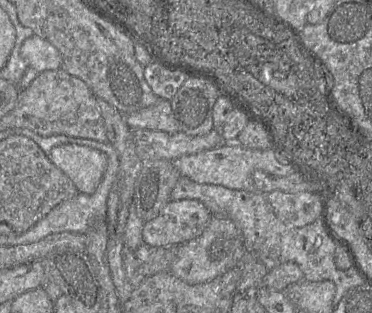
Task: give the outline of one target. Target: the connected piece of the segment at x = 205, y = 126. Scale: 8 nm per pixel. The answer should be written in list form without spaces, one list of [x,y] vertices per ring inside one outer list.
[[[187,78],[170,100],[179,130],[190,136],[202,136],[213,129],[212,109],[220,93],[206,78]]]

